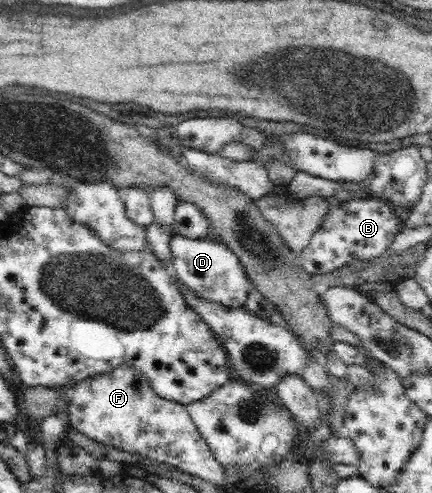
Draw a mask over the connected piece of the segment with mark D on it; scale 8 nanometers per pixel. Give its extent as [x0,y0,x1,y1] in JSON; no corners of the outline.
[170,233,249,308]

